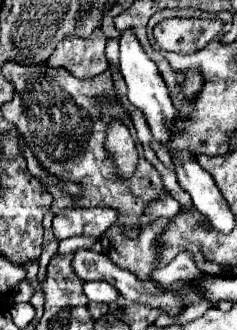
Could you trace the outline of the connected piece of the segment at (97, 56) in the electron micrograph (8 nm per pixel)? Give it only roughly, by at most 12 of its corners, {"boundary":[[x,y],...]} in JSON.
{"boundary":[[100,28],[86,40],[70,36],[46,64],[80,80],[108,70]]}

